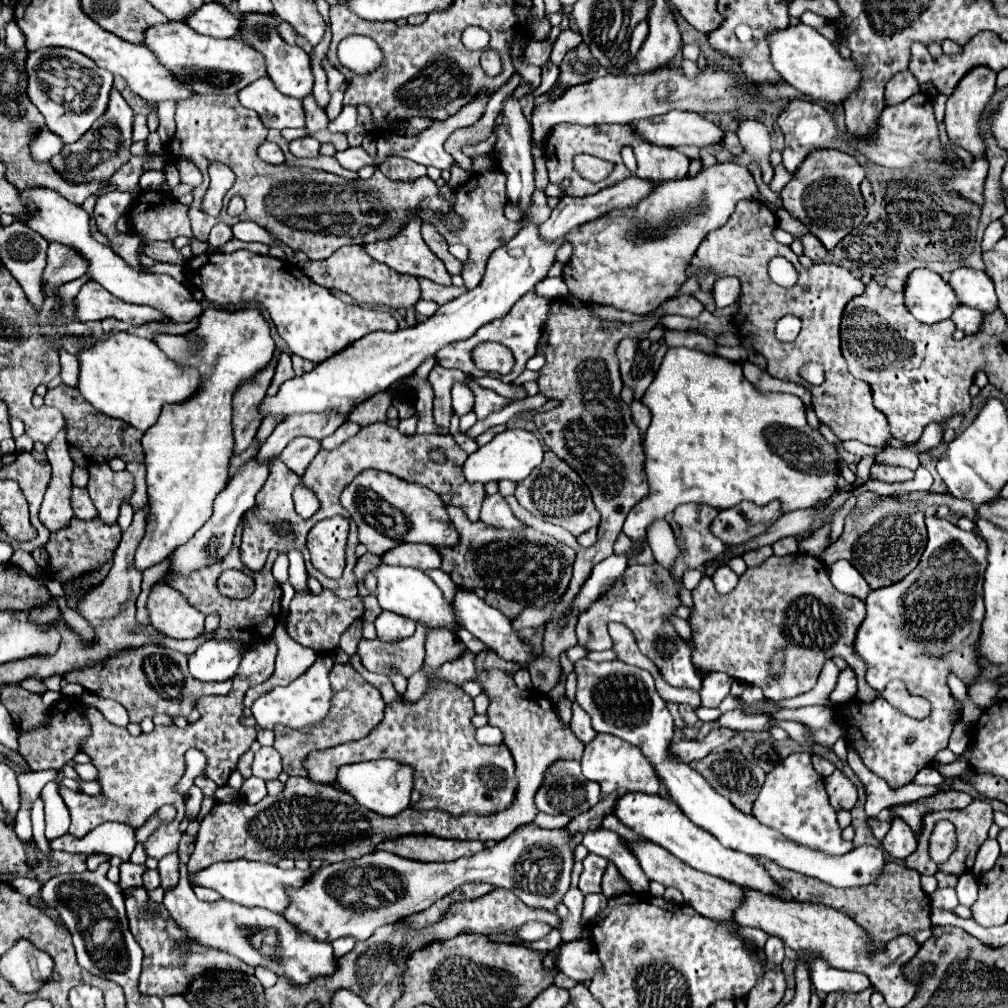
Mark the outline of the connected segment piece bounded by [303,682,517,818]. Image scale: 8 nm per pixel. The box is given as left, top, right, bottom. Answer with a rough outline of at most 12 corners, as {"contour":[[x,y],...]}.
{"contour":[[435,682],[369,736],[303,760],[415,768],[413,810],[491,816],[515,800],[505,744],[475,742],[473,698]]}

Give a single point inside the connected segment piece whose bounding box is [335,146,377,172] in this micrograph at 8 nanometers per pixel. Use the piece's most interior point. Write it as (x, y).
(353, 158)

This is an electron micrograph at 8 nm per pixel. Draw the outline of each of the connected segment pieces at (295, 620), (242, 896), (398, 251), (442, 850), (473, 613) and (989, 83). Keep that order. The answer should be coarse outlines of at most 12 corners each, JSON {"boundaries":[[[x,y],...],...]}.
{"boundaries":[[[295,594],[287,632],[317,654],[361,614],[359,596]],[[249,860],[215,862],[191,876],[241,906],[277,914],[285,886],[313,870]],[[419,220],[395,240],[363,248],[399,274],[451,286],[443,262],[423,242]],[[437,836],[385,840],[377,850],[419,860],[453,862],[485,850],[479,840]],[[457,586],[459,626],[505,660],[527,666],[531,646],[511,620]],[[975,66],[947,100],[953,144],[985,156],[977,120],[995,90],[995,70]]]}

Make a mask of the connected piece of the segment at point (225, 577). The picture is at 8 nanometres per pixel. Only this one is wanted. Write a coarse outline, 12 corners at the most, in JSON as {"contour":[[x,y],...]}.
{"contour":[[225,570],[217,588],[227,598],[251,596],[255,582],[241,570]]}

